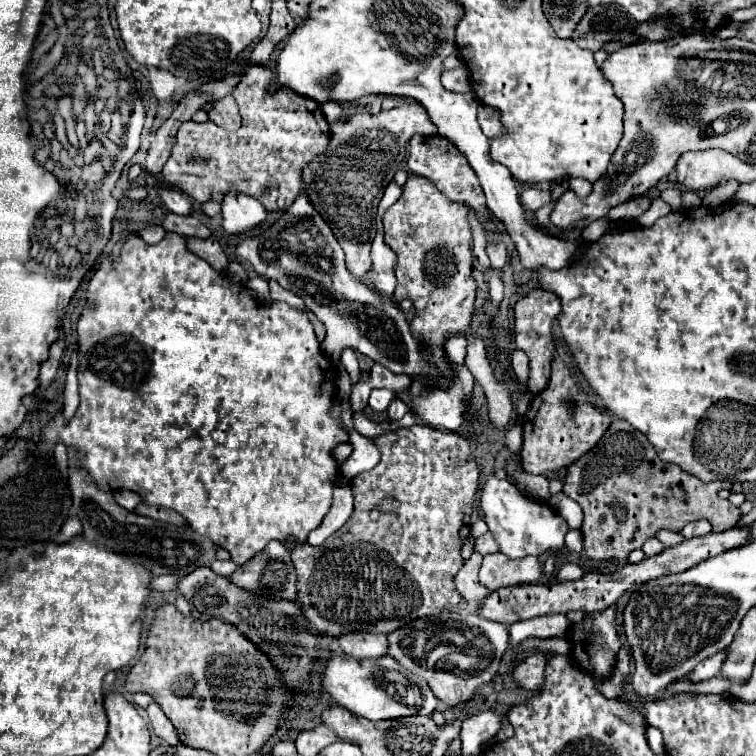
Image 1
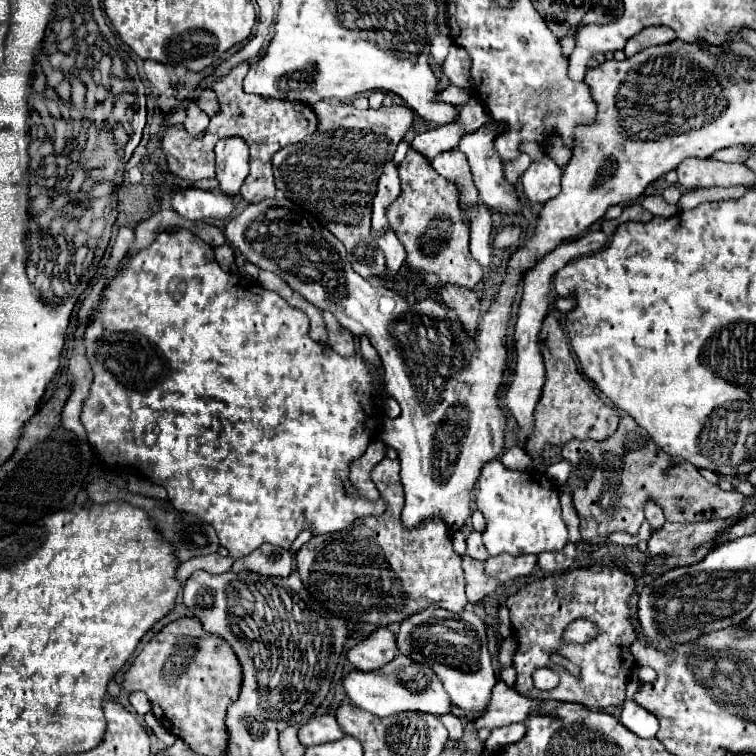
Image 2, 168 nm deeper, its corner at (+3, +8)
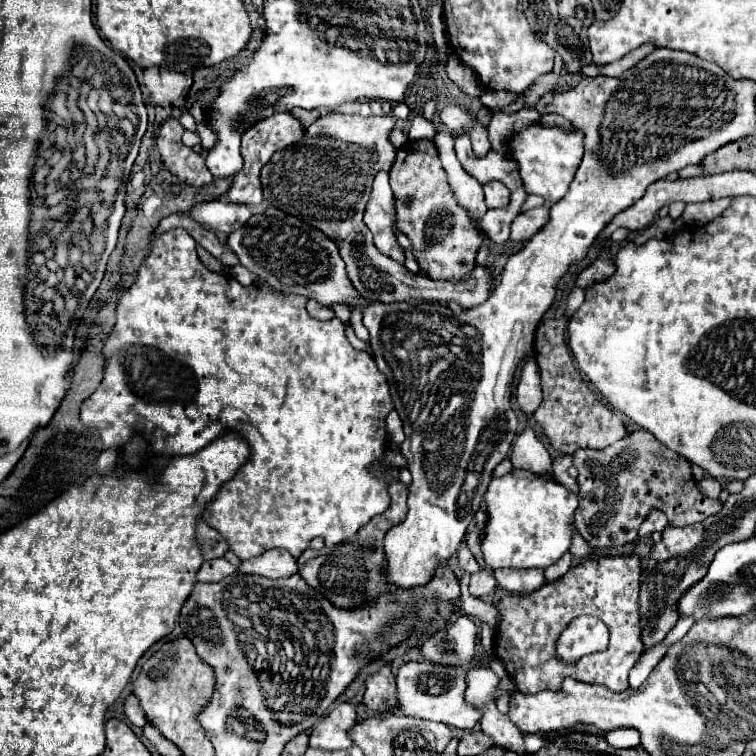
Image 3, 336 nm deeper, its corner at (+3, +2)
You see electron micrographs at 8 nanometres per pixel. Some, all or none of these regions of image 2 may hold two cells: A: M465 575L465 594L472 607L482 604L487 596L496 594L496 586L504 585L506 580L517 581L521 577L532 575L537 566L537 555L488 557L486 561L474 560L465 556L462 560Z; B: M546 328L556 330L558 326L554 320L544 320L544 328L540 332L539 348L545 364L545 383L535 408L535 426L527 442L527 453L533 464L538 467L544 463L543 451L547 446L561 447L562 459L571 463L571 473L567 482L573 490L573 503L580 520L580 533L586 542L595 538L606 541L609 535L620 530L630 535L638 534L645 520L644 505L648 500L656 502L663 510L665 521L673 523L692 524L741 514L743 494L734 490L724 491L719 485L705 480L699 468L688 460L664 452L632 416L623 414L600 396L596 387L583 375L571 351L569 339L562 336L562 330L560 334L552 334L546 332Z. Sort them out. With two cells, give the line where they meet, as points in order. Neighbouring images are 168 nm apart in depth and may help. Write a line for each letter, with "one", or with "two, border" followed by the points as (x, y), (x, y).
A: two, border (483, 561), (484, 571), (488, 575), (493, 576), (500, 585)
B: two, border (624, 414), (618, 420), (613, 434), (606, 439), (574, 438), (560, 446)

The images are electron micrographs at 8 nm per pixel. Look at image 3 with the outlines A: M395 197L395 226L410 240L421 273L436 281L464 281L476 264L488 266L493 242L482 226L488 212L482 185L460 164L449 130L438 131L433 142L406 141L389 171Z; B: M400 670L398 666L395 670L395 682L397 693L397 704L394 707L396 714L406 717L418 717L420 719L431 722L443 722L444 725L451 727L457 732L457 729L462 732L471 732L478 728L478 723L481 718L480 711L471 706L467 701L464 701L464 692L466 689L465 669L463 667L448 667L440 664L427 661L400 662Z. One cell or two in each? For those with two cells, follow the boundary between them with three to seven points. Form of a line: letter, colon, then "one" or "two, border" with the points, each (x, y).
A: two, border (433, 140), (453, 197), (466, 211), (480, 236), (481, 241), (474, 258), (477, 263)
B: one

